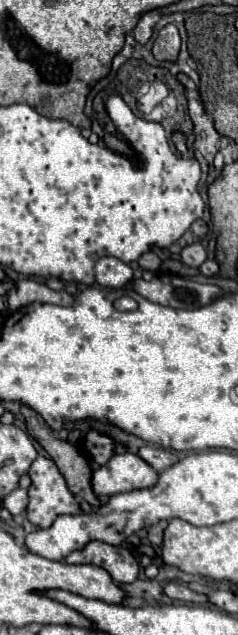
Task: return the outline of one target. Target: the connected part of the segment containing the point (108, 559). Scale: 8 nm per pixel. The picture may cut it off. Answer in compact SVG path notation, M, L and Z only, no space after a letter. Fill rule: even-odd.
M92 542L80 552L72 552L66 558L68 564L94 564L104 568L116 584L130 584L138 578L140 565L137 558L124 546L108 546Z

